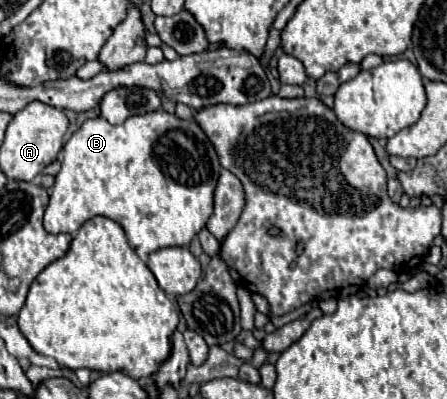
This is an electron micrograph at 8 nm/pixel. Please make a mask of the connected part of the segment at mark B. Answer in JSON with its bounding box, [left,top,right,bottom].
[43,109,221,261]

